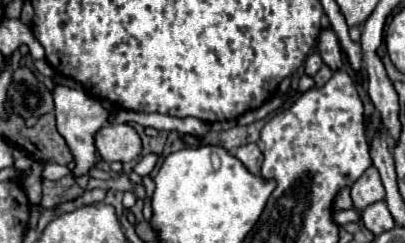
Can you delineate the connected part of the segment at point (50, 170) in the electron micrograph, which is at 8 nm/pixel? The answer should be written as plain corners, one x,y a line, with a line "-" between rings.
45,164
41,176
55,176
55,180
61,180
63,176
69,176
71,170
67,166
59,166
59,164

